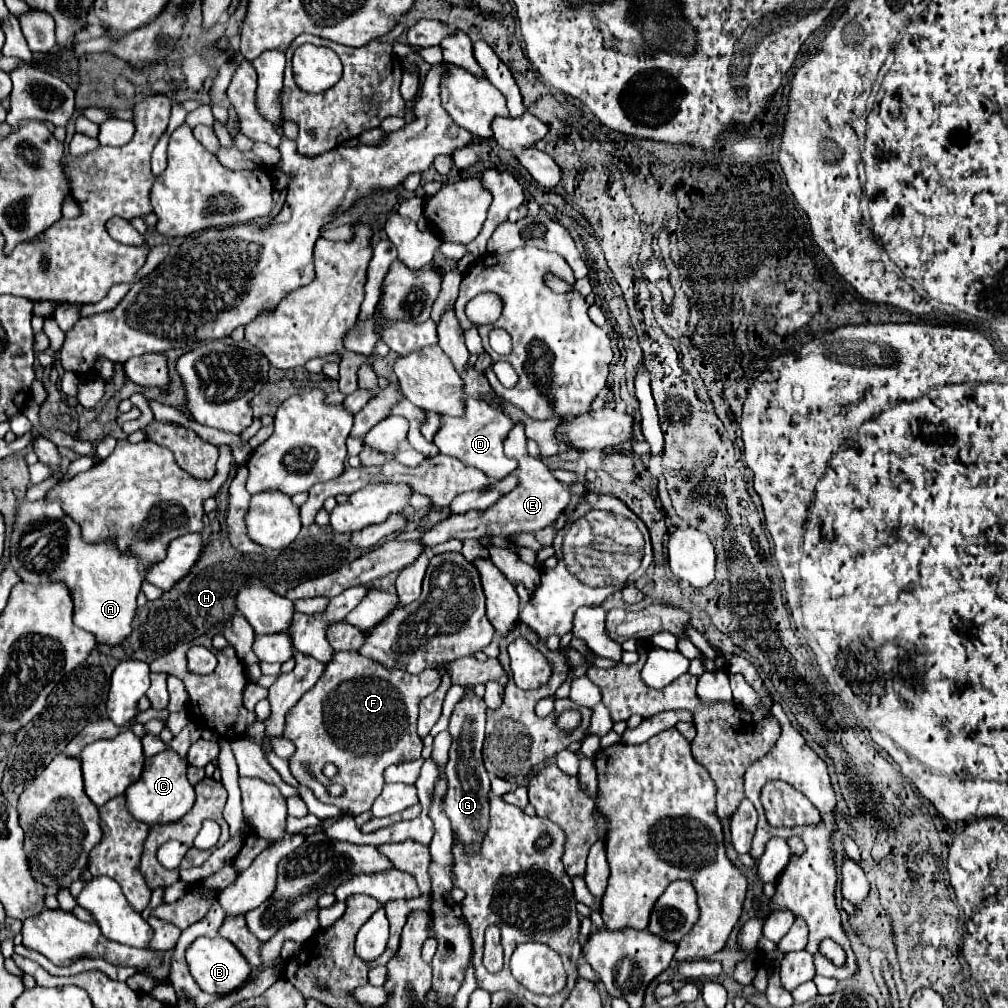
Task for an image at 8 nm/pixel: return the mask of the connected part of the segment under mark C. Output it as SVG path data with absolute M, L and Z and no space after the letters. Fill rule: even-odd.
M164 750L148 760L138 782L126 790L126 806L130 814L146 824L168 824L180 820L194 804L194 786L186 778L188 760L174 750Z

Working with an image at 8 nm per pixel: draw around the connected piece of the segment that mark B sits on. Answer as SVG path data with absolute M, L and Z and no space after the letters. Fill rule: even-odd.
M216 936L216 938L198 938L188 950L186 950L186 960L188 960L188 966L190 966L190 974L192 978L196 980L196 984L208 992L208 994L218 994L218 996L226 996L226 994L232 994L234 990L242 988L244 982L248 980L252 968L250 964L246 962L246 958L238 952L238 948L222 938L222 936Z

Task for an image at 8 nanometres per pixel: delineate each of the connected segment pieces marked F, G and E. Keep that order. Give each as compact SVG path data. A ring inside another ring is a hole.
M336 652L334 658L326 664L326 672L324 672L322 678L316 682L316 686L314 686L312 690L308 690L308 692L298 700L298 704L286 714L286 728L284 728L282 736L288 738L288 740L296 746L296 752L294 752L294 754L290 756L290 760L288 760L292 776L294 776L300 784L308 786L308 788L314 792L314 796L316 796L320 802L324 802L324 804L334 804L336 808L346 808L346 810L350 810L354 816L358 816L358 814L370 810L372 804L374 804L374 800L376 800L376 798L380 796L380 792L382 792L382 786L384 786L384 770L386 770L388 766L392 766L392 764L412 762L412 760L418 760L418 758L420 758L420 752L422 752L422 738L416 734L418 702L420 702L424 696L432 694L438 686L440 686L440 674L438 674L434 668L422 670L420 674L406 674L404 670L386 670L380 662L374 662L372 658L362 658L362 654L358 654L358 652ZM326 764L334 764L334 766L338 768L338 772L336 772L334 778L326 778L326 776L322 774L322 768L324 768ZM334 782L338 782L338 784L342 784L342 786L346 788L346 794L344 794L344 796L332 798L332 796L328 794L326 784L334 784Z
M466 686L464 698L454 706L450 716L450 760L446 764L446 778L448 778L448 792L444 798L444 810L446 816L452 822L452 828L456 836L466 842L466 850L474 852L480 848L480 842L488 830L490 824L490 778L482 762L482 742L484 742L484 722L486 722L486 704L482 698L478 698L472 690L472 686Z
M514 424L514 428L510 430L506 444L504 444L504 452L510 458L518 460L518 478L520 478L518 488L512 490L510 494L502 496L494 506L490 506L486 510L472 510L466 514L448 516L448 518L440 520L438 524L432 526L430 532L426 532L420 538L428 544L428 548L432 548L444 540L450 540L450 538L464 540L464 538L480 538L484 534L512 536L512 534L520 534L520 532L536 532L546 526L552 526L558 520L558 516L566 510L566 506L570 502L568 486L558 482L544 462L526 454L526 436L524 436L522 424Z

